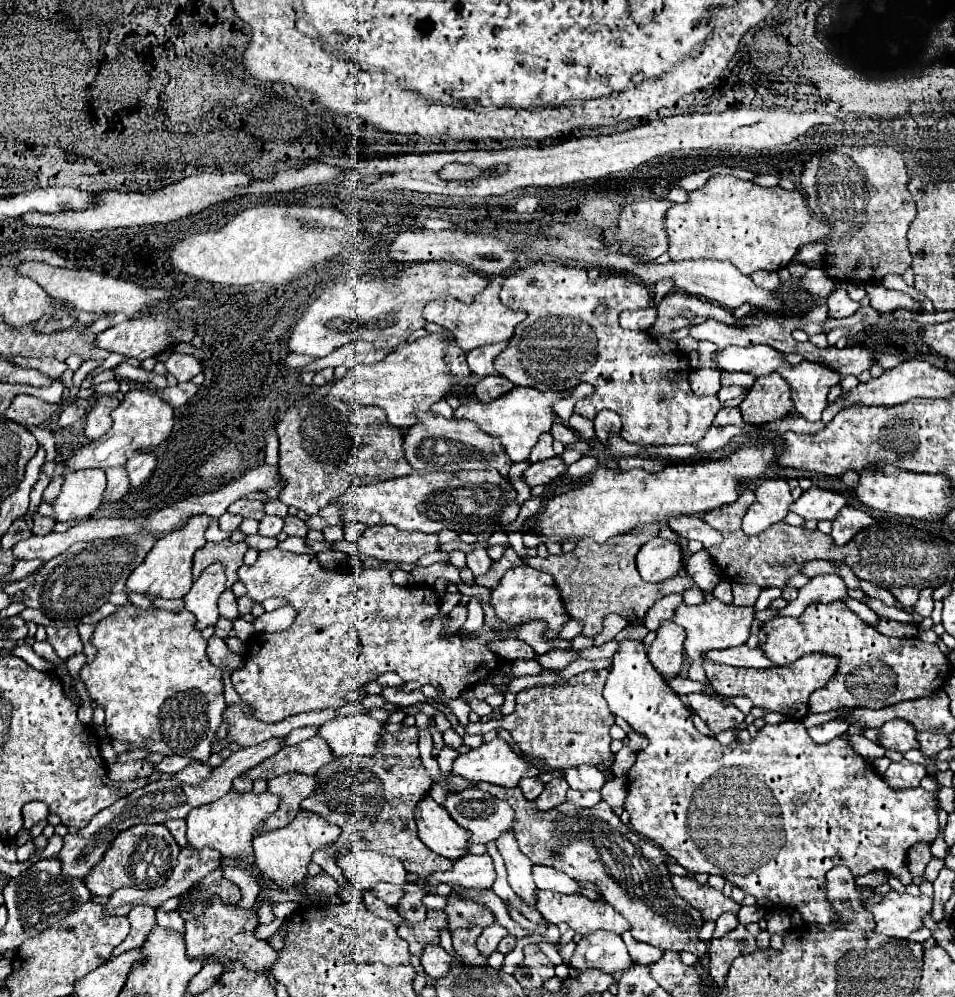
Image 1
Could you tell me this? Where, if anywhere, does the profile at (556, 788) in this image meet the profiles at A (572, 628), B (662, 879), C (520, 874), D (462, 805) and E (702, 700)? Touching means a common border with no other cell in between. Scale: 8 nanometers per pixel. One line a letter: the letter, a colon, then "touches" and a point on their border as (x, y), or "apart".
A: apart
B: touches (546, 810)
C: apart
D: apart
E: apart

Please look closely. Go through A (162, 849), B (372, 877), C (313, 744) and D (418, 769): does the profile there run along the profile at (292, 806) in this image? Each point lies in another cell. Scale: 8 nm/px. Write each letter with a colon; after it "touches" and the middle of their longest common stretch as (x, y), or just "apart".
A: apart
B: apart
C: touches (291, 771)
D: touches (309, 793)

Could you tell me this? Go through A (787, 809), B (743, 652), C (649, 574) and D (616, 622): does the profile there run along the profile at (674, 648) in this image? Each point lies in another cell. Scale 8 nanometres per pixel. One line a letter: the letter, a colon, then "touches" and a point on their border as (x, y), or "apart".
A: touches (653, 665)
B: apart
C: apart
D: apart

